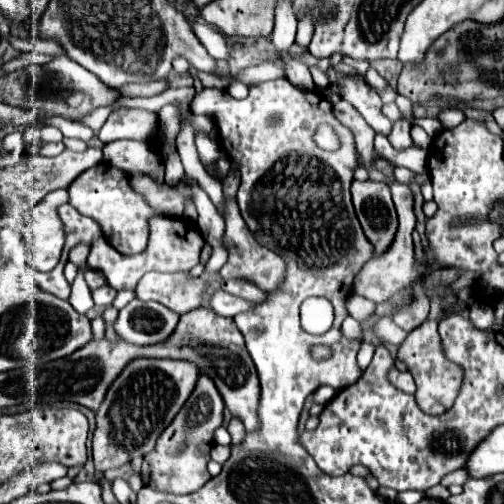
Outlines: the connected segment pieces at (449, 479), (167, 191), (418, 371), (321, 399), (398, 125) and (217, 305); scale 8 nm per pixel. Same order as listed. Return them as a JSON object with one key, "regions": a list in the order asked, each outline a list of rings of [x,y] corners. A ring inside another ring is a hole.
{"regions":[[[[462,468],[462,470],[454,470],[454,472],[450,472],[450,474],[446,474],[446,478],[442,478],[442,486],[452,486],[452,484],[462,484],[462,482],[466,482],[466,478],[468,478],[468,472]]],[[[134,176],[130,178],[130,184],[134,186],[134,190],[138,190],[138,194],[142,194],[142,198],[146,198],[146,202],[150,202],[150,206],[170,214],[184,212],[185,201],[191,197],[191,190],[184,184],[174,190],[166,184],[156,184],[148,176]]],[[[426,320],[422,326],[418,326],[416,330],[412,330],[406,340],[400,346],[398,358],[404,360],[408,364],[408,370],[414,376],[416,382],[416,402],[418,406],[432,416],[440,416],[446,410],[450,410],[450,406],[454,404],[460,384],[462,384],[462,368],[452,364],[450,360],[446,360],[444,352],[442,352],[442,344],[440,344],[440,336],[438,336],[438,324]]],[[[320,386],[320,388],[314,392],[314,402],[320,404],[320,406],[324,406],[324,404],[328,404],[328,402],[334,398],[334,394],[336,394],[334,388],[330,388],[330,386]]],[[[398,120],[392,124],[392,130],[388,134],[388,140],[394,148],[410,148],[412,138],[410,138],[410,122]]],[[[214,290],[208,296],[208,304],[220,316],[236,316],[238,312],[250,310],[254,306],[254,302],[246,302],[242,298],[234,298],[232,294],[228,294],[224,290]]]]}

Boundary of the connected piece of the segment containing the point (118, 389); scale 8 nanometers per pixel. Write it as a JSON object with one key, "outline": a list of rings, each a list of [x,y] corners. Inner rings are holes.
{"outline":[[[136,358],[128,362],[122,374],[110,384],[102,406],[96,412],[96,430],[92,438],[92,458],[96,468],[120,468],[134,456],[144,456],[156,446],[158,436],[178,414],[192,394],[198,378],[194,362],[166,358]]]}

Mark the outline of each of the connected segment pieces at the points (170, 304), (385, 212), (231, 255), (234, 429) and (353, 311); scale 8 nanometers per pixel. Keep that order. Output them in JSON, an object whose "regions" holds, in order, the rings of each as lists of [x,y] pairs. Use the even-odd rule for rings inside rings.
{"regions":[[[[150,272],[138,282],[136,298],[138,300],[156,300],[176,314],[184,314],[202,304],[206,292],[206,282],[202,278],[190,278],[184,274],[158,274]]],[[[352,180],[352,200],[364,234],[376,246],[376,254],[382,254],[392,244],[398,226],[388,186],[372,180]]],[[[224,198],[224,222],[226,222],[226,230],[224,230],[224,236],[222,236],[222,246],[228,252],[228,262],[222,266],[220,276],[224,280],[230,280],[230,278],[250,278],[260,290],[266,290],[266,292],[276,290],[280,286],[280,282],[284,280],[286,264],[284,264],[284,260],[276,252],[272,252],[266,246],[258,244],[258,240],[250,234],[248,226],[244,224],[244,220],[240,216],[236,200],[226,202],[226,198]]],[[[232,418],[232,420],[230,420],[228,432],[230,432],[230,436],[232,436],[232,444],[238,444],[238,442],[242,442],[242,438],[246,438],[244,424],[242,424],[238,418]]],[[[358,294],[350,296],[348,300],[350,300],[350,302],[348,302],[346,306],[348,306],[348,310],[350,310],[350,316],[354,316],[358,322],[366,322],[366,320],[370,320],[370,318],[376,314],[376,304],[374,304],[372,300],[362,298],[362,296],[358,296]]]]}

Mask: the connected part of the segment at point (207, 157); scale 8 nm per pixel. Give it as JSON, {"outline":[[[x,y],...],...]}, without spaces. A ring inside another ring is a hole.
{"outline":[[[196,132],[196,148],[198,148],[200,160],[206,166],[212,166],[212,162],[216,162],[218,158],[222,158],[226,154],[222,150],[222,146],[218,144],[218,140],[214,140],[214,138],[210,138],[208,134],[202,134],[202,132]]]}

